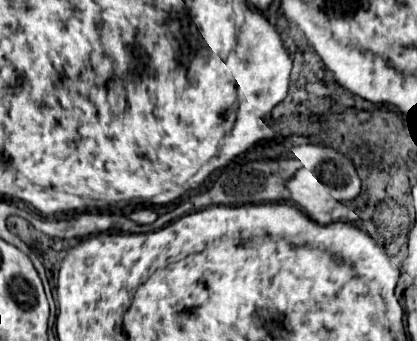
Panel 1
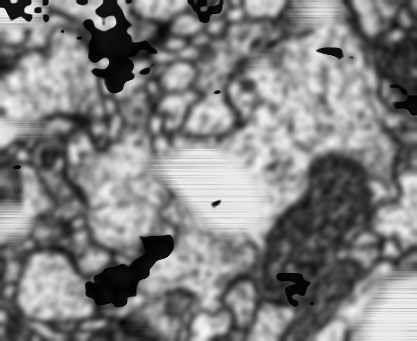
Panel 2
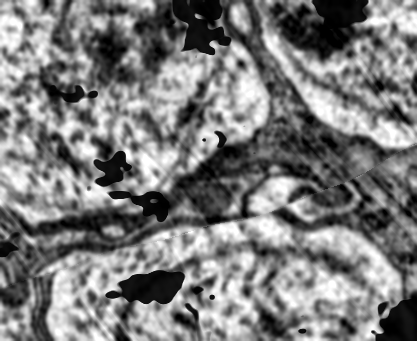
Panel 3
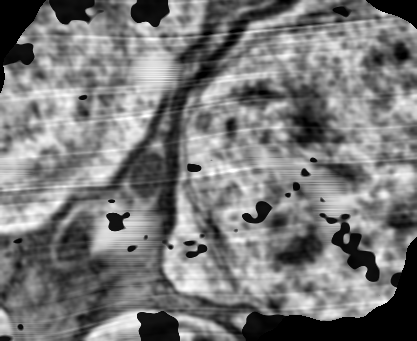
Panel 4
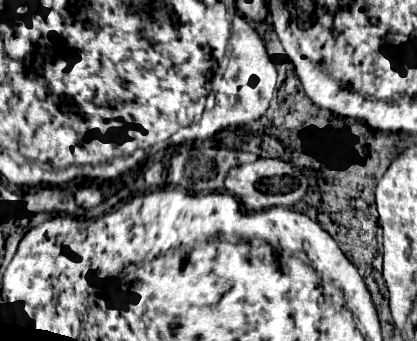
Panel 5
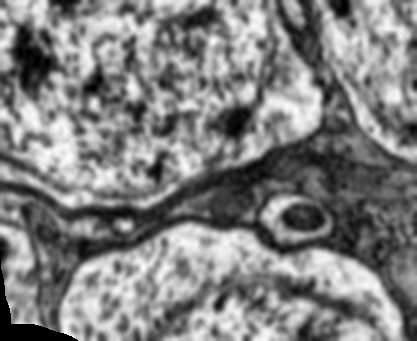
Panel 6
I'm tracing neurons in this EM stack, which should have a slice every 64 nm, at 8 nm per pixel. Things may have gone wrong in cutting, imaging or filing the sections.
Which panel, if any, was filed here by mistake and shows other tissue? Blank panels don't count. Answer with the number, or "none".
2

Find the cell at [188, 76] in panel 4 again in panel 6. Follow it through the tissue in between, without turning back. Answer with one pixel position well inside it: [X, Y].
[125, 225]

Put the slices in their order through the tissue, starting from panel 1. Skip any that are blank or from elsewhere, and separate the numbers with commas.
1, 3, 4, 5, 6

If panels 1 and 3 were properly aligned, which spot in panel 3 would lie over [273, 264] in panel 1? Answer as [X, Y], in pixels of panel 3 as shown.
[261, 270]

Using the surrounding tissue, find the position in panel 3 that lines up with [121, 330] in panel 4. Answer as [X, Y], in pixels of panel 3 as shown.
[336, 111]

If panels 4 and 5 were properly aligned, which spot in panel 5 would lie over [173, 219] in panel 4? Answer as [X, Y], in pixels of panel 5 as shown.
[224, 127]

